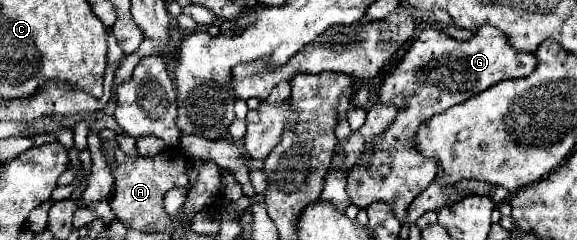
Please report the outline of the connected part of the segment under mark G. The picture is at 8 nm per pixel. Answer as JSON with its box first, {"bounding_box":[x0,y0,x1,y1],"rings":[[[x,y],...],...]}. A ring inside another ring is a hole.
{"bounding_box":[351,27,537,221],"rings":[[[495,27],[479,29],[471,41],[457,41],[441,29],[423,29],[419,37],[411,43],[405,57],[389,71],[381,73],[381,85],[377,89],[375,101],[383,105],[391,103],[399,111],[389,129],[369,141],[365,155],[361,155],[361,159],[365,159],[369,167],[357,167],[357,171],[351,171],[351,203],[367,209],[367,205],[375,201],[385,201],[397,213],[399,221],[403,221],[409,203],[437,175],[437,159],[423,157],[421,151],[415,151],[419,127],[427,123],[435,113],[463,103],[503,79],[517,79],[529,75],[535,65],[537,61],[533,53],[513,49],[507,43],[505,35]]]}

